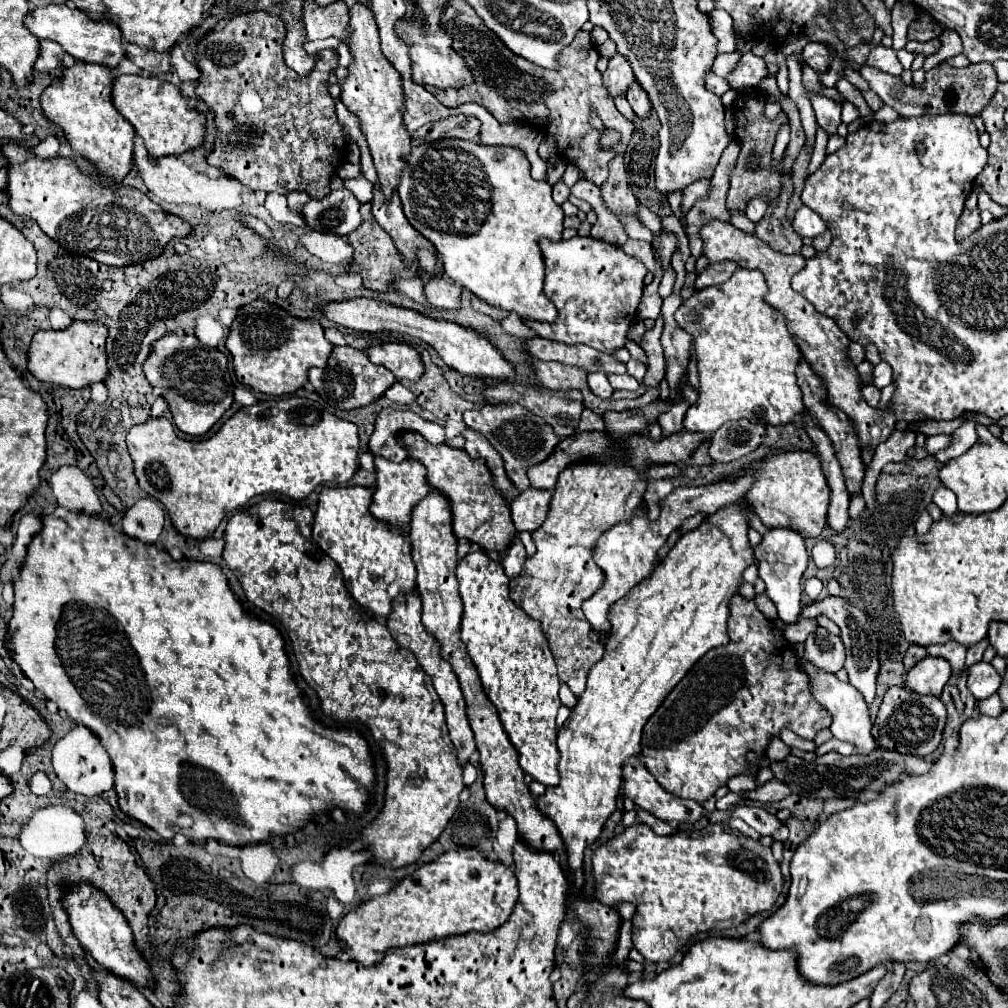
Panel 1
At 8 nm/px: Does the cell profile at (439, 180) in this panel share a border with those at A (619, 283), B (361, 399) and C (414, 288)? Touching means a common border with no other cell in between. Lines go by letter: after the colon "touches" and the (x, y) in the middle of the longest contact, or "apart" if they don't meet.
A: touches (543, 283)
B: apart
C: apart

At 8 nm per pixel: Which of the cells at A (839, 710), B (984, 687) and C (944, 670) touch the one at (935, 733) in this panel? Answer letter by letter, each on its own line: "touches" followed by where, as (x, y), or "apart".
A: touches (873, 736)
B: apart
C: touches (920, 694)

